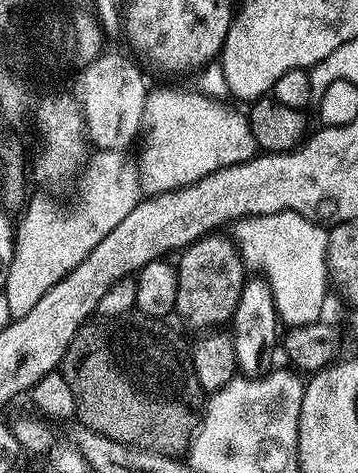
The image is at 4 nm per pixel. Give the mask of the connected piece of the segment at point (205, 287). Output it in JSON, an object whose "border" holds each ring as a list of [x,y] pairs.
{"border":[[[210,233],[189,244],[179,255],[176,263],[178,276],[174,311],[184,323],[205,324],[213,320],[223,323],[233,317],[239,295],[247,279],[247,269],[236,243],[225,234]]]}

